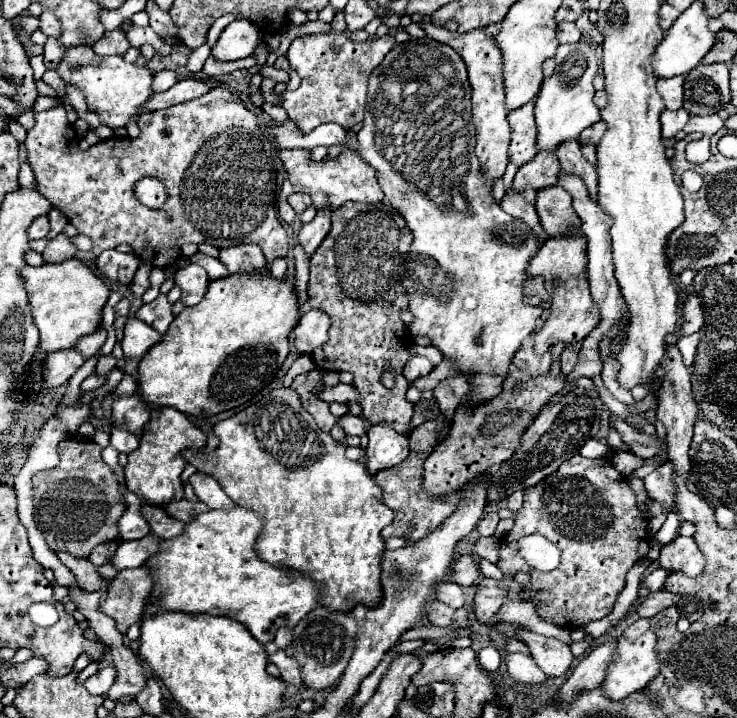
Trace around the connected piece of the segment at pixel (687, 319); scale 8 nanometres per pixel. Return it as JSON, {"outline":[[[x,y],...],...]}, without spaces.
{"outline":[[[690,294],[686,298],[686,304],[684,304],[684,312],[682,312],[682,334],[688,336],[688,334],[694,334],[696,330],[700,330],[704,326],[704,310],[702,310],[702,302],[698,300],[696,294]]]}

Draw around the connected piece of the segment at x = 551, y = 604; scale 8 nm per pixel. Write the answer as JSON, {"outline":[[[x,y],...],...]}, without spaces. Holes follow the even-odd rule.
{"outline":[[[576,454],[568,462],[564,462],[552,476],[538,482],[534,488],[526,490],[524,504],[516,512],[516,522],[514,522],[512,530],[506,534],[506,538],[502,538],[502,544],[500,544],[498,568],[504,572],[504,580],[496,582],[490,578],[482,578],[478,582],[478,592],[474,596],[474,614],[476,614],[478,622],[492,624],[492,622],[496,622],[494,614],[498,612],[498,608],[504,602],[514,600],[514,598],[530,598],[530,600],[534,600],[534,604],[538,604],[540,618],[554,622],[558,626],[564,626],[564,628],[582,626],[592,620],[600,620],[612,610],[616,596],[620,594],[620,590],[626,584],[628,570],[648,554],[650,536],[652,534],[648,528],[648,516],[644,516],[644,512],[638,508],[636,494],[632,492],[626,478],[618,470],[614,470],[610,458],[590,460],[590,458]],[[528,534],[542,534],[544,538],[548,538],[562,550],[562,562],[558,568],[554,568],[552,572],[538,572],[538,570],[530,568],[524,558],[520,558],[518,540]],[[518,570],[524,570],[530,574],[530,578],[532,578],[530,586],[522,586],[522,584],[514,582],[514,574]]]}

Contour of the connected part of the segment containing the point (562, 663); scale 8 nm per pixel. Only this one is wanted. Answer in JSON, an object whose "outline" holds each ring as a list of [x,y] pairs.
{"outline":[[[524,626],[516,628],[516,636],[530,648],[530,654],[532,654],[536,666],[546,676],[562,676],[568,670],[568,666],[574,658],[568,644],[564,644],[556,638],[546,638],[546,636],[534,634]]]}

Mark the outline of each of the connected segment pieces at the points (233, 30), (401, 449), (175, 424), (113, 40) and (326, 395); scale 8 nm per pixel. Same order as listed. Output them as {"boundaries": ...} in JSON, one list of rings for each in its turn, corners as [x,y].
{"boundaries":[[[[234,20],[222,30],[218,42],[212,48],[212,58],[220,62],[246,58],[252,54],[254,46],[260,40],[262,30],[256,24],[252,24],[250,20]]],[[[378,422],[368,430],[368,448],[366,448],[366,460],[368,470],[376,474],[378,470],[390,468],[400,464],[408,456],[408,436],[396,432],[390,424]]],[[[162,408],[152,412],[150,422],[144,426],[140,448],[128,454],[128,464],[124,466],[126,488],[134,492],[140,500],[156,506],[166,506],[170,502],[180,500],[184,496],[180,474],[186,468],[186,460],[180,456],[180,452],[186,446],[204,446],[204,444],[206,434],[198,430],[180,410]]],[[[116,28],[112,32],[106,32],[106,36],[102,36],[100,42],[92,44],[92,50],[96,54],[104,54],[104,56],[108,56],[108,54],[120,54],[122,56],[128,50],[128,46],[130,44],[128,44],[124,32]]],[[[338,384],[334,388],[324,388],[320,392],[320,398],[324,402],[344,402],[344,404],[358,404],[360,392],[350,384]]]]}

